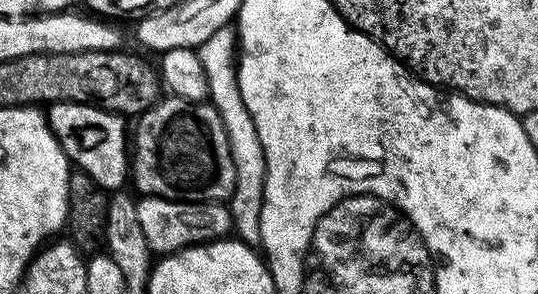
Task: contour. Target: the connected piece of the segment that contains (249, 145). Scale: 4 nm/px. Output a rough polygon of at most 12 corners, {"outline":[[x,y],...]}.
{"outline":[[234,36],[201,47],[235,164],[237,239],[261,245],[264,147],[236,84]]}

